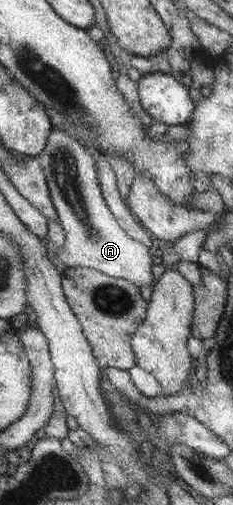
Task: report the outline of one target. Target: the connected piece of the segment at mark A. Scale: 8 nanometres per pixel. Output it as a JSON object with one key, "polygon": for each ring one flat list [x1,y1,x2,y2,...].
{"polygon":[[53,127,45,144,45,149,37,157,46,177,58,221,65,230,65,243,63,243,63,247,57,249,54,262,61,268,89,268,108,276,123,278,139,288,152,285,155,278,153,278,151,270,153,257,149,252,149,248,129,237,129,234,121,228,115,216,109,211,105,198,101,193,99,174,97,174,97,160,93,160,93,154,89,154,89,151,85,149,79,140,70,137,63,130]]}

